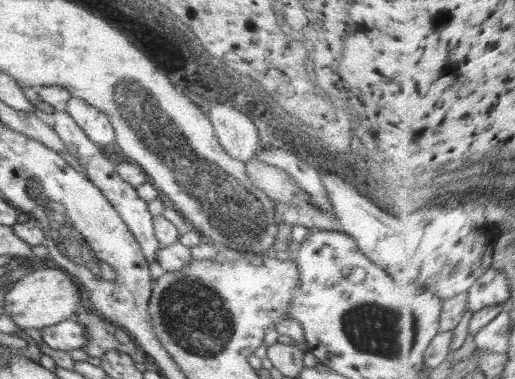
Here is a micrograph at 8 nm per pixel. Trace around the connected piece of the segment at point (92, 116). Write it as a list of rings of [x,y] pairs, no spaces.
[[[69,97],[65,112],[83,132],[96,144],[115,144],[116,134],[107,116],[77,97]]]

